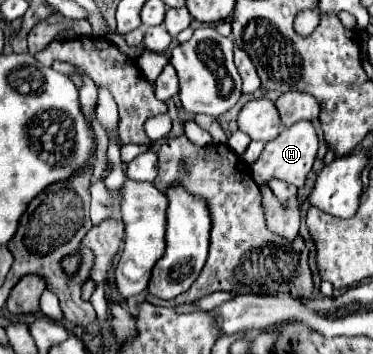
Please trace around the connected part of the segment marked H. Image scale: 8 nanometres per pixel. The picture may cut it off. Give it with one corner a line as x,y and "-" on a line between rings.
298,121
292,127
282,129
282,133
276,139
272,139
264,145
262,155
252,165
252,177
258,185
268,185
270,179
280,179
280,181
292,183
296,187
302,187
306,181
306,175
310,173
312,163
316,159
316,151
318,151
318,137
316,137
314,125
310,121

